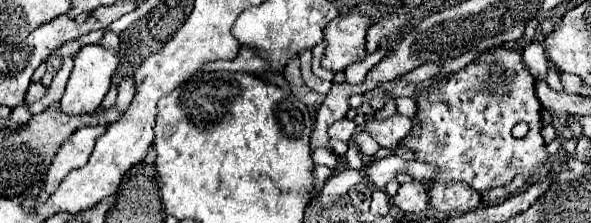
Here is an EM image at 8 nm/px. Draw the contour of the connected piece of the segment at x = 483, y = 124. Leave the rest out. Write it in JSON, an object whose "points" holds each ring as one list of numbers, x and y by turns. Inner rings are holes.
{"points":[[498,47,494,51,482,53,478,59,468,63,458,73,446,77,440,83,434,81,430,87,420,89,416,97,416,105,418,105,416,117,420,121,420,133,416,137,408,135,404,143,406,147,414,149,418,161,436,167,438,173,432,179,434,183,462,181,468,183,474,191,486,193,496,187,506,187,518,173,522,175,532,173,548,157,544,149,544,139,540,135,542,105,534,93,534,77,524,69,520,53,514,49],[520,121,528,123,530,131,526,137,516,139,512,137,512,127]]}

